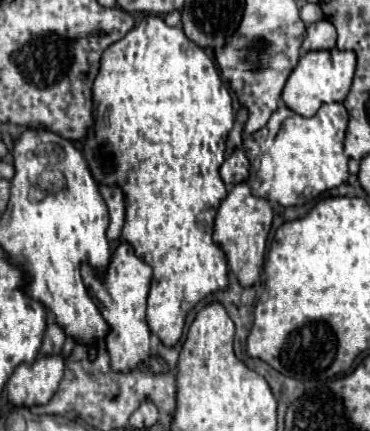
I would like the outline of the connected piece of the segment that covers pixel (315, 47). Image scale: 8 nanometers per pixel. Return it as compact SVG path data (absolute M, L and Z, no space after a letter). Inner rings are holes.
M328 19L308 25L306 39L302 43L304 51L320 51L320 49L334 49L334 47L336 47L336 29Z

